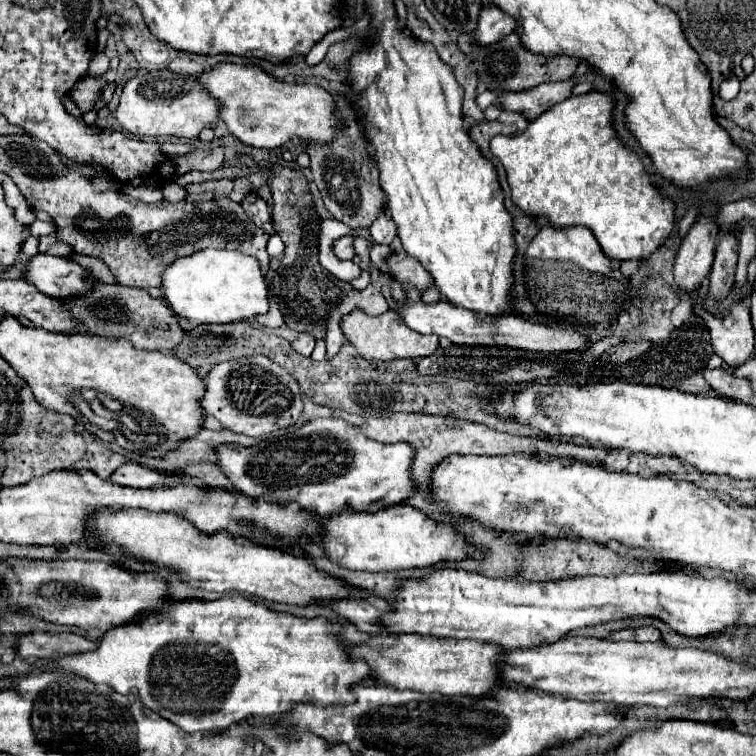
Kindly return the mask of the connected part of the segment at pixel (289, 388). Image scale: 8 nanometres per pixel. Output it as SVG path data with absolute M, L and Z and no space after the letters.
M243 357L237 361L219 363L209 371L205 387L207 391L201 399L203 411L219 419L225 429L251 437L285 429L293 425L303 411L297 381L267 357Z

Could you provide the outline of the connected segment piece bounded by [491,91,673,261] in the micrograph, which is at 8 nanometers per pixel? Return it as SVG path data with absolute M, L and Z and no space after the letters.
M593 91L569 97L529 121L523 133L493 137L491 153L503 163L513 203L523 215L551 223L553 227L583 225L593 231L603 253L611 259L649 259L673 229L673 203L651 185L639 157L617 139L611 125L611 109L613 101L603 93Z

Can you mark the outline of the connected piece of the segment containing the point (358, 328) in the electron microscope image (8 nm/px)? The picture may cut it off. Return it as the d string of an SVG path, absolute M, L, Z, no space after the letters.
M357 309L357 311L343 317L341 331L343 331L345 339L367 361L389 361L389 359L403 359L403 357L419 359L419 357L433 355L435 349L439 347L435 335L421 335L421 333L407 329L407 325L403 325L403 319L391 309L379 317L369 317Z

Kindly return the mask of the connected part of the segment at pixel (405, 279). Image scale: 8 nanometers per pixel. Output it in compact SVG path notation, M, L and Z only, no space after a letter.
M405 251L391 253L387 257L387 265L389 265L393 281L399 283L403 293L407 293L409 287L417 289L419 293L433 287L433 277L423 269L423 265L419 261L409 257Z

